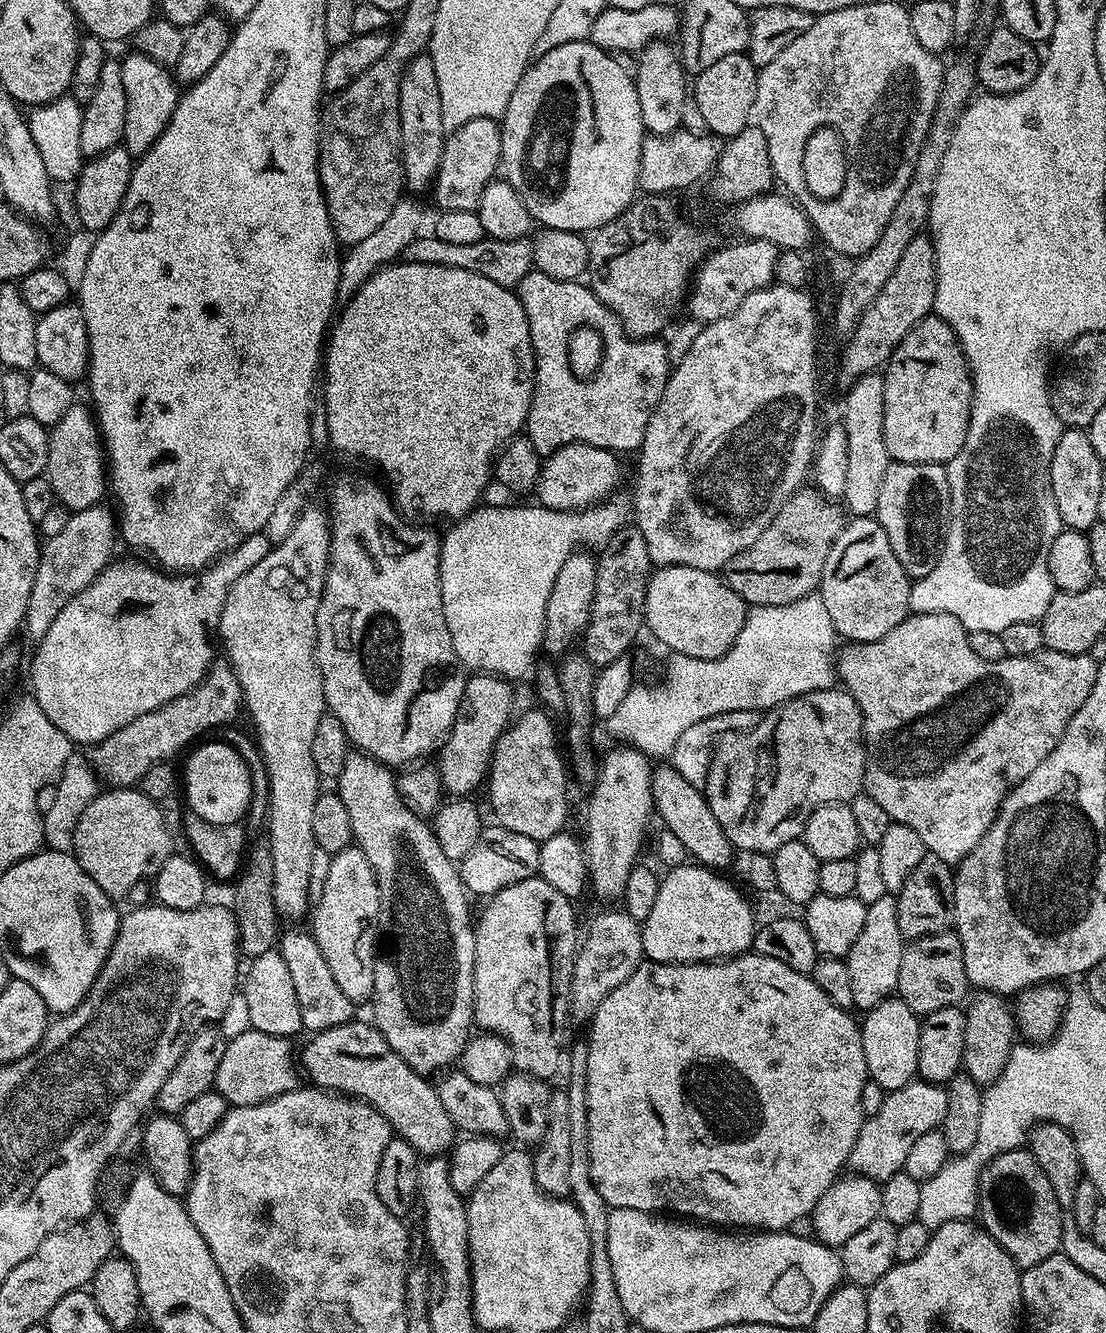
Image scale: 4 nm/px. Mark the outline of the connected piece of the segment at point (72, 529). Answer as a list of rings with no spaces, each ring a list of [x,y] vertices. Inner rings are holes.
[[[101,502],[81,512],[71,513],[62,531],[43,541],[22,625],[22,636],[31,642],[40,641],[46,630],[50,630],[54,618],[58,618],[62,606],[66,606],[74,594],[84,590],[113,559],[112,547],[118,544],[118,520],[113,509],[108,509],[106,505]]]

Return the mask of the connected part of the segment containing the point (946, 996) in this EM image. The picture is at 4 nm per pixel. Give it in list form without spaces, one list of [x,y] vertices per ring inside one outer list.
[[[955,931],[930,934],[911,941],[905,947],[902,966],[898,970],[896,992],[899,999],[904,1000],[906,1006],[910,1006],[910,1010],[914,1010],[921,1018],[929,1016],[934,1010],[957,1007],[969,995],[970,985],[966,978],[966,962],[962,958],[962,942],[956,937]]]

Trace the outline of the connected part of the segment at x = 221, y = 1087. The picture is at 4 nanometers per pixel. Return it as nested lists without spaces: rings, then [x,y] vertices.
[[[253,1027],[229,1040],[226,1054],[222,1054],[222,1062],[218,1062],[215,1091],[234,1108],[254,1106],[273,1100],[275,1096],[293,1092],[295,1088],[301,1087],[302,1076],[298,1071],[298,1060],[294,1052],[292,1056],[292,1044],[291,1039],[274,1034],[262,1034]]]

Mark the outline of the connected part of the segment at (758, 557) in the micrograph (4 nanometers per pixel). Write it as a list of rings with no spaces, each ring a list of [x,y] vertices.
[[[801,487],[784,503],[782,510],[778,510],[774,522],[770,522],[770,526],[766,526],[766,530],[758,534],[758,542],[746,546],[742,554],[730,558],[730,562],[722,569],[722,579],[749,606],[786,606],[790,602],[798,602],[819,589],[826,558],[845,523],[846,516],[839,503],[833,502],[815,487]]]

